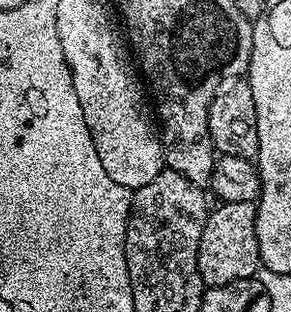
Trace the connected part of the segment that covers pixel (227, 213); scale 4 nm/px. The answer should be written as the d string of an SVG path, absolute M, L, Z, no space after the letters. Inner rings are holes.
M217 203L209 211L208 221L202 230L202 242L198 242L198 274L202 274L205 289L226 286L239 280L251 280L261 268L255 203Z

